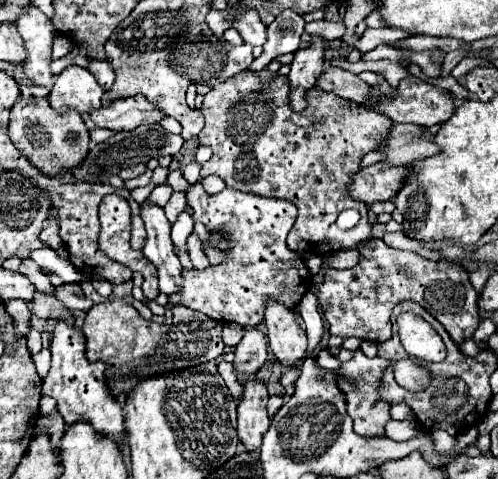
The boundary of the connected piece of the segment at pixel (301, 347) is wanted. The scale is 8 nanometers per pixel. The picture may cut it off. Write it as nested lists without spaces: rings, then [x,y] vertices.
[[[268,301],[264,311],[266,337],[272,353],[278,361],[298,365],[306,357],[306,331],[298,323],[298,313],[280,305],[280,301]]]

